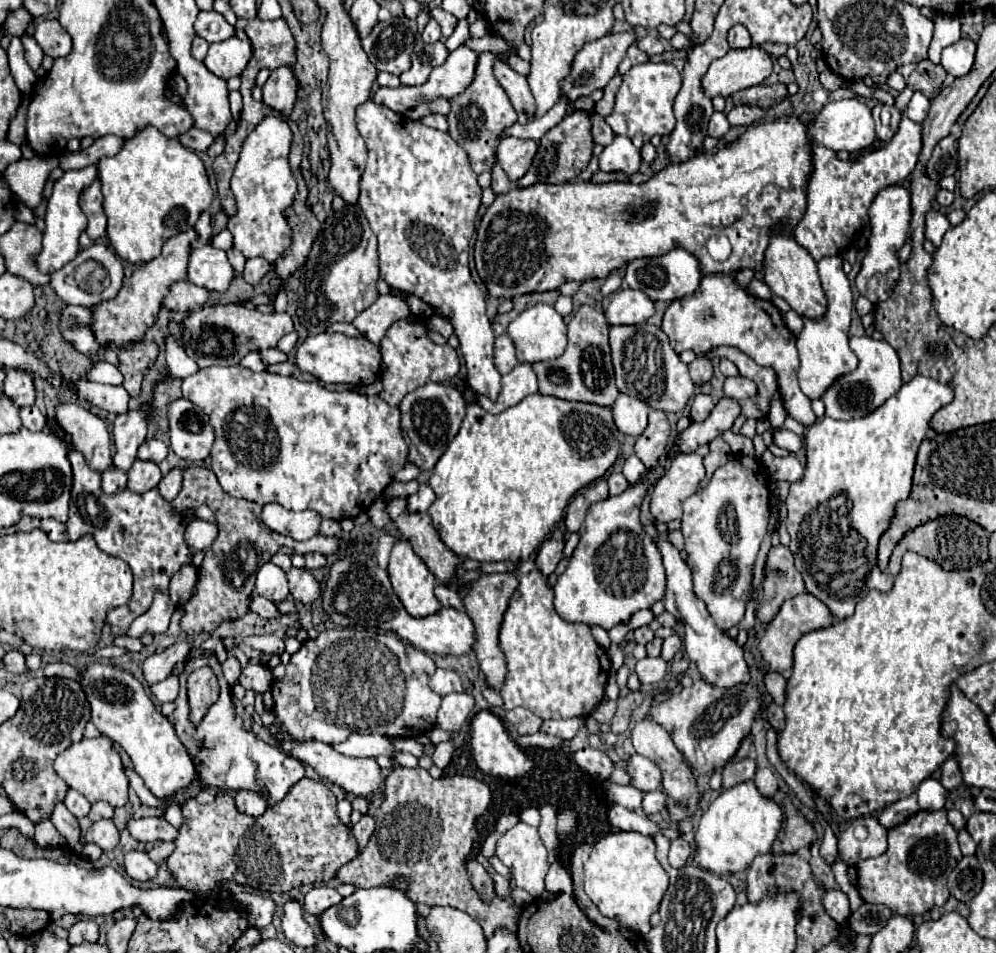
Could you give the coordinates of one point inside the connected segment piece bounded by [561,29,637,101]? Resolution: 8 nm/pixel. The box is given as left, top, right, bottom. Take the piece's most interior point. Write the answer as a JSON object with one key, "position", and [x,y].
{"position":[594,66]}

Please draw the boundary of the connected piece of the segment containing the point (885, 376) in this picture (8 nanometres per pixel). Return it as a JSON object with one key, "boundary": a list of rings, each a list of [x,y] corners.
{"boundary":[[[851,337],[849,345],[859,359],[857,369],[849,375],[841,375],[841,379],[835,379],[835,383],[821,397],[821,401],[825,403],[825,415],[841,421],[859,419],[873,413],[877,407],[885,403],[885,399],[893,397],[903,385],[899,357],[887,341],[875,341],[871,337]]]}

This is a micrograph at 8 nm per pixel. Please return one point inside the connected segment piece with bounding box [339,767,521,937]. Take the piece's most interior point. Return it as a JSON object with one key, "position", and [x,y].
{"position":[425,829]}

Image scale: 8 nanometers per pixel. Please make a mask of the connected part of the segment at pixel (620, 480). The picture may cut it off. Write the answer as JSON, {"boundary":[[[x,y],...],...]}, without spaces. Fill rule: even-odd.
{"boundary":[[[611,473],[609,479],[607,479],[607,483],[609,483],[609,495],[611,495],[611,497],[623,493],[623,491],[627,489],[627,485],[629,485],[627,479],[623,477],[623,473]]]}

